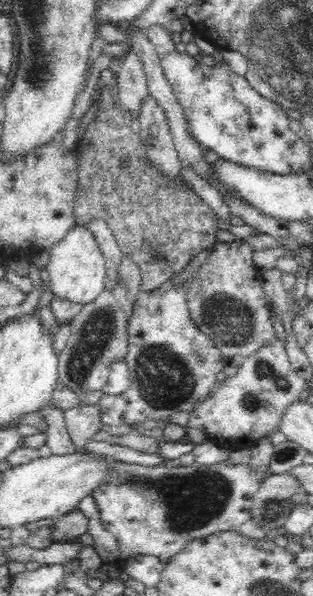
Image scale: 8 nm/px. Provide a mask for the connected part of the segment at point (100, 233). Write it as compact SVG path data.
M101 218L92 219L85 224L85 227L92 233L105 258L107 269L109 269L106 287L111 287L114 283L118 282L117 268L122 260L122 252L118 248L116 239L105 220Z

